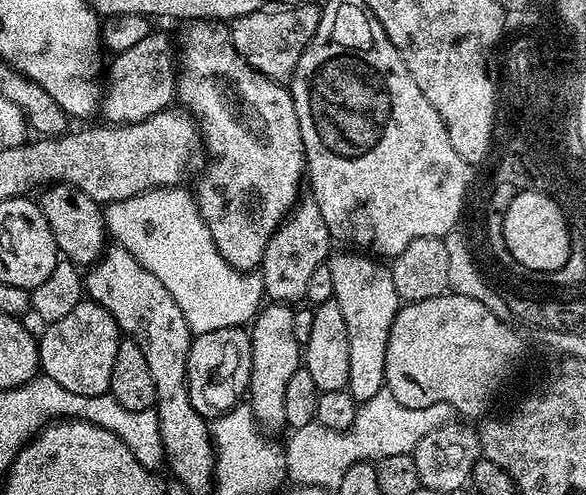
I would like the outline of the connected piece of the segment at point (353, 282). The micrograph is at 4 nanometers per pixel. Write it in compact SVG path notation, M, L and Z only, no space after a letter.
M363 252L347 253L351 254L332 253L325 265L332 277L333 300L341 308L341 316L345 318L345 328L349 338L349 380L347 381L347 389L354 396L356 403L362 404L369 401L373 396L377 396L379 390L384 389L383 356L387 347L387 333L401 303L397 296L397 288L393 288L393 276L390 269L382 261L376 260Z

